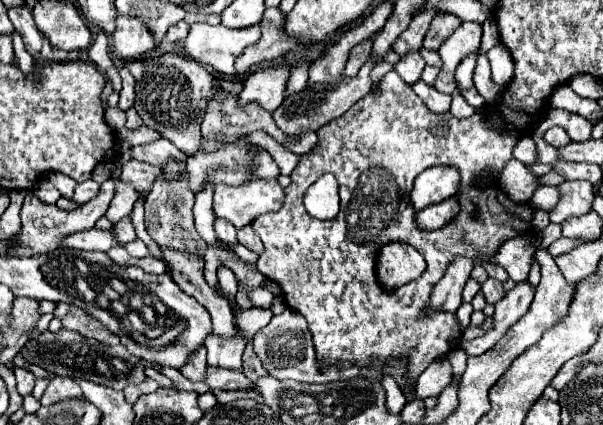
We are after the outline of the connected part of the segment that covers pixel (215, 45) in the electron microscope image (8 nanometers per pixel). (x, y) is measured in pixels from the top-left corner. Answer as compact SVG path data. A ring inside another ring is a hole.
M196 22L190 26L184 48L196 62L210 64L224 76L234 76L236 58L256 40L260 40L260 24L252 28L226 28L222 24L210 26L208 22Z

